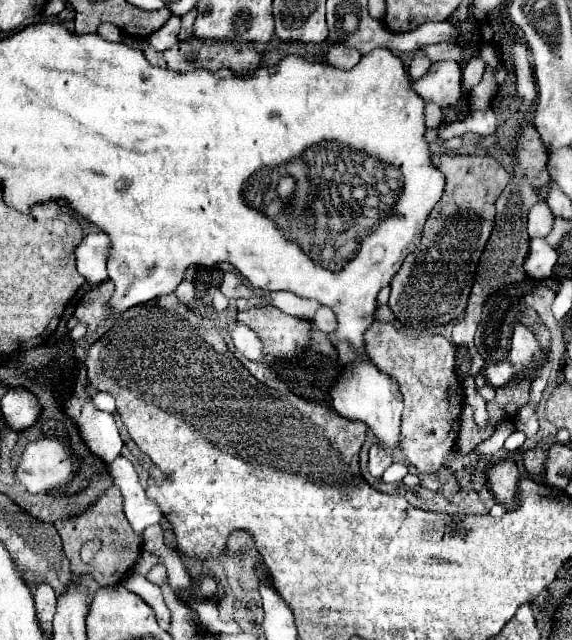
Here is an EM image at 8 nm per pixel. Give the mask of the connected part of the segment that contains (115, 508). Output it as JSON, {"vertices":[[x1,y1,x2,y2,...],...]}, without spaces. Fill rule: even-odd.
{"vertices":[[116,485,108,487,90,507,86,507,86,511,82,511,80,515,68,517,68,519,58,519,54,523,54,527,56,527,58,535,62,537,62,547,70,561,72,573,74,575,92,575,100,583,100,587,118,585,142,553,144,539,142,539,142,535,136,535,136,531,128,523,128,519,124,515,124,499],[90,539,98,539,102,543,102,549,96,553,94,561,90,565,86,565,80,559,80,549]]}

